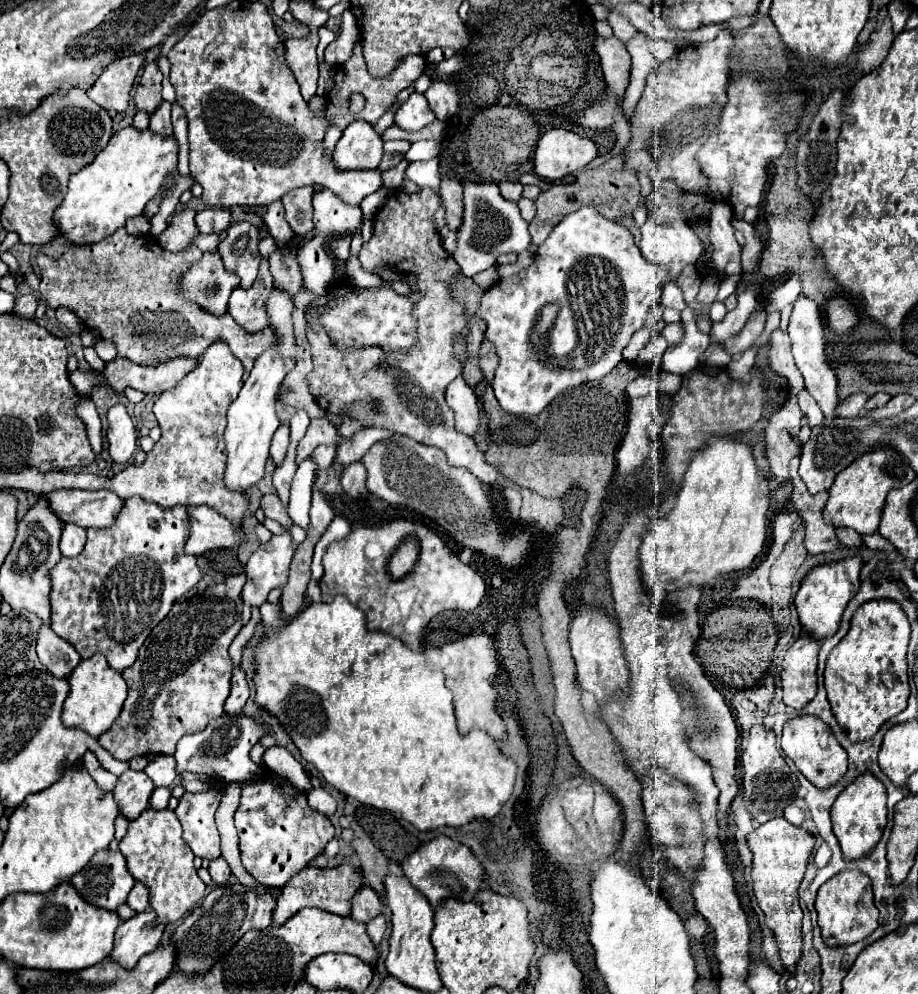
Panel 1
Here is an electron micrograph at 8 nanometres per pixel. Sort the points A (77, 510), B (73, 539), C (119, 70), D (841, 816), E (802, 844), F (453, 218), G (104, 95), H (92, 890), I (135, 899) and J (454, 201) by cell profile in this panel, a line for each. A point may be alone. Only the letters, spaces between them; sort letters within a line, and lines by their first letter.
A
B
C G
D
E
F J
H
I

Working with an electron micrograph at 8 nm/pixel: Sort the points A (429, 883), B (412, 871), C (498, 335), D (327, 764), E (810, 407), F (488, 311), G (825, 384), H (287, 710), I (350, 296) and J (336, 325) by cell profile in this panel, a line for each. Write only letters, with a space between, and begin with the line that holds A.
A B
C F
D H
E
G
I J

